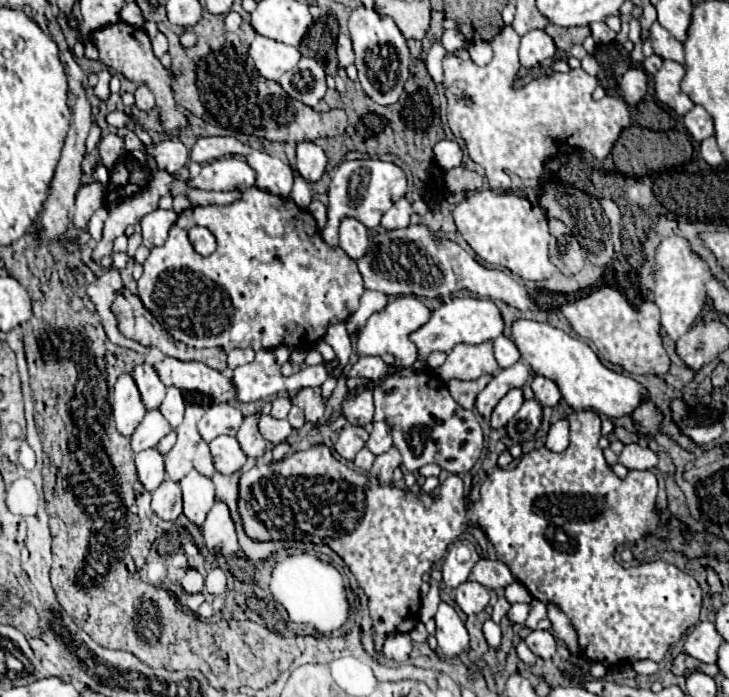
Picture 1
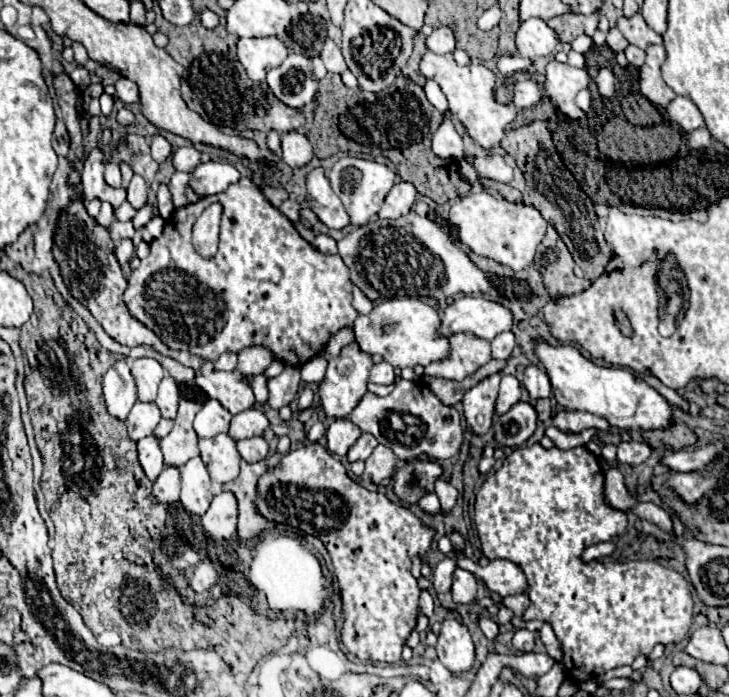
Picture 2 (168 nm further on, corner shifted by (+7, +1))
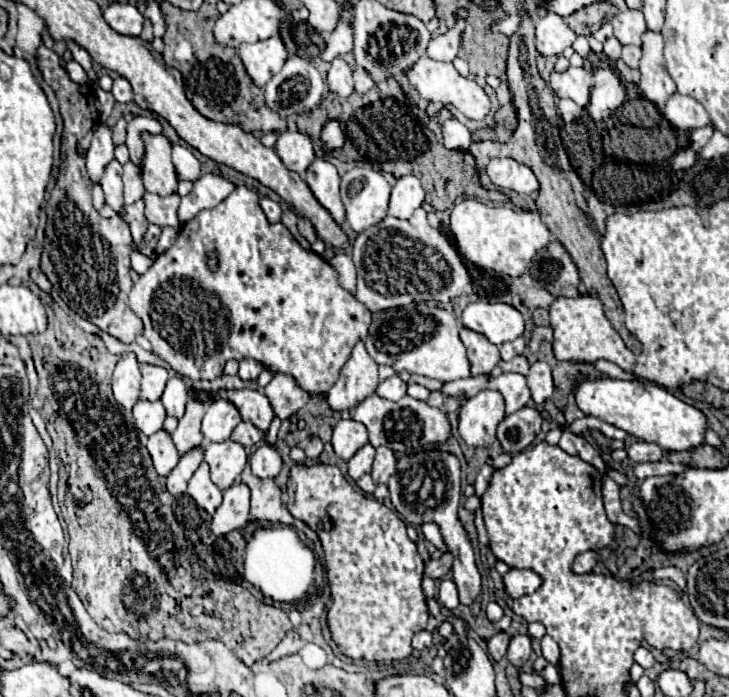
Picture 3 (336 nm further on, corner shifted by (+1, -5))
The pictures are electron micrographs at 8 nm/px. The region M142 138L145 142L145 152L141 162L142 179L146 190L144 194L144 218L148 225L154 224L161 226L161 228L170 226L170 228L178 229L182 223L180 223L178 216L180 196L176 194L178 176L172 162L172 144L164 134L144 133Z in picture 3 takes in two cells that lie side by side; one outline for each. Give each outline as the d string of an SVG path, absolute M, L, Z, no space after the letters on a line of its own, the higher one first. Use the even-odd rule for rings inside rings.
M142 134L145 152L141 162L145 190L159 196L177 192L178 176L172 162L172 144L164 134Z
M145 191L144 202L144 218L148 225L154 224L161 226L161 228L170 226L173 229L178 229L182 226L178 216L180 205L180 196L178 194L159 196L159 194Z

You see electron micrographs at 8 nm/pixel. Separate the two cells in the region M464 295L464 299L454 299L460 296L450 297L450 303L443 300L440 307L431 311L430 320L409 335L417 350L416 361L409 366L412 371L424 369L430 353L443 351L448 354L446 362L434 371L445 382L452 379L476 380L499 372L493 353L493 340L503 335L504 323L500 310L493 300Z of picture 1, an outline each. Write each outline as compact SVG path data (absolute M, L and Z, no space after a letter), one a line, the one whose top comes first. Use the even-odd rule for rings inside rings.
M464 295L466 296L464 299L454 299L460 296L450 297L452 299L450 303L443 300L440 307L431 311L430 320L409 335L410 341L416 345L417 350L416 361L409 366L412 371L424 369L427 366L430 353L434 353L434 351L443 351L448 354L460 343L478 345L503 335L504 323L495 301L474 297L474 295Z
M493 340L478 345L456 345L448 353L446 362L434 371L445 382L452 379L476 380L486 375L494 376L499 372L499 366L493 353Z

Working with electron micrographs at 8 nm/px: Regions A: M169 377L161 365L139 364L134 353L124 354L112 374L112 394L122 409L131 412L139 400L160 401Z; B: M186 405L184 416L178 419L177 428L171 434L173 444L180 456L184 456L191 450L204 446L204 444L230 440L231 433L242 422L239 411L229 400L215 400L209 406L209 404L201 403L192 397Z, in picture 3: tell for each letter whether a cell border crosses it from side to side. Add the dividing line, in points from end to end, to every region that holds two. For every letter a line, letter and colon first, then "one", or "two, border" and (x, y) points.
A: two, border (140, 364), (140, 382), (140, 399)
B: two, border (207, 404), (199, 428), (205, 443)

